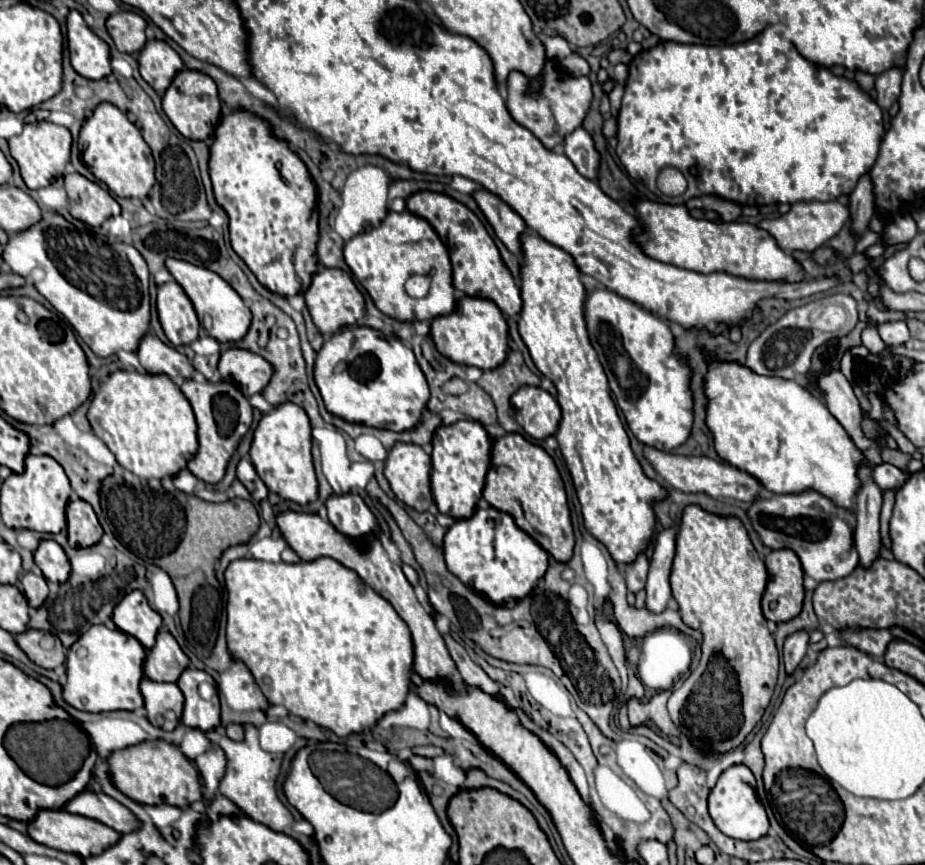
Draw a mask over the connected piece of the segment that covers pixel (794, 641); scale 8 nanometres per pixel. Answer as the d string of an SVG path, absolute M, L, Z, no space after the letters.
M795 632L785 640L785 648L783 648L783 660L785 660L785 670L787 674L793 674L793 670L799 666L801 658L805 656L809 644L809 634L803 632Z

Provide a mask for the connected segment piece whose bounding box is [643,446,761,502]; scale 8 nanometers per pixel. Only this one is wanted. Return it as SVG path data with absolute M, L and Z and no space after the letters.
M651 446L643 448L643 454L647 458L647 462L651 462L651 466L655 468L655 472L667 480L669 486L681 490L681 492L705 492L711 498L735 498L741 502L753 502L759 496L759 482L749 476L747 472L741 472L725 462L717 462L705 456L679 456L679 454L671 454L671 452L663 452Z

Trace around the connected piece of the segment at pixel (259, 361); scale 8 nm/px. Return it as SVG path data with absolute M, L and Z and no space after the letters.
M229 348L221 354L219 372L221 378L235 384L245 398L251 398L253 394L261 394L269 384L273 368L259 354L241 348Z

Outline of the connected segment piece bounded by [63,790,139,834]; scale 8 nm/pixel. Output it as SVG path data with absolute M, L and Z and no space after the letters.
M83 790L75 798L71 798L63 806L63 810L97 820L97 822L117 830L119 834L127 834L139 826L135 816L123 804L119 804L117 800L113 800L111 796L107 796L103 792Z

